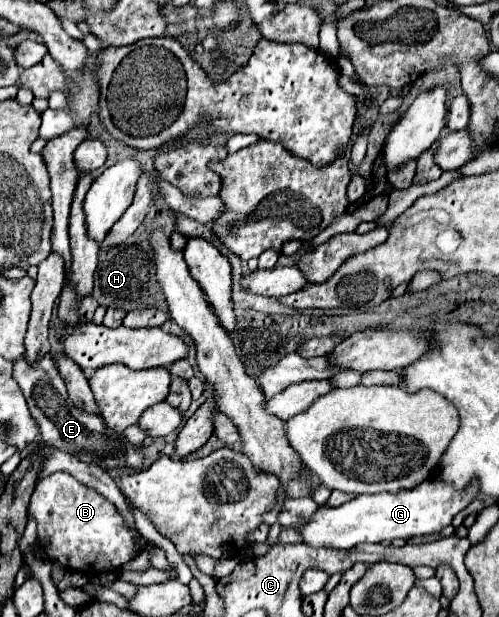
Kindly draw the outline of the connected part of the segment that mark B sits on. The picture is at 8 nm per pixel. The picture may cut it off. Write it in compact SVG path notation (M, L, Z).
M64 472L40 480L30 498L30 514L38 522L36 548L56 560L62 568L74 572L118 572L122 564L136 556L138 532L124 522L124 516L96 490L80 484Z

